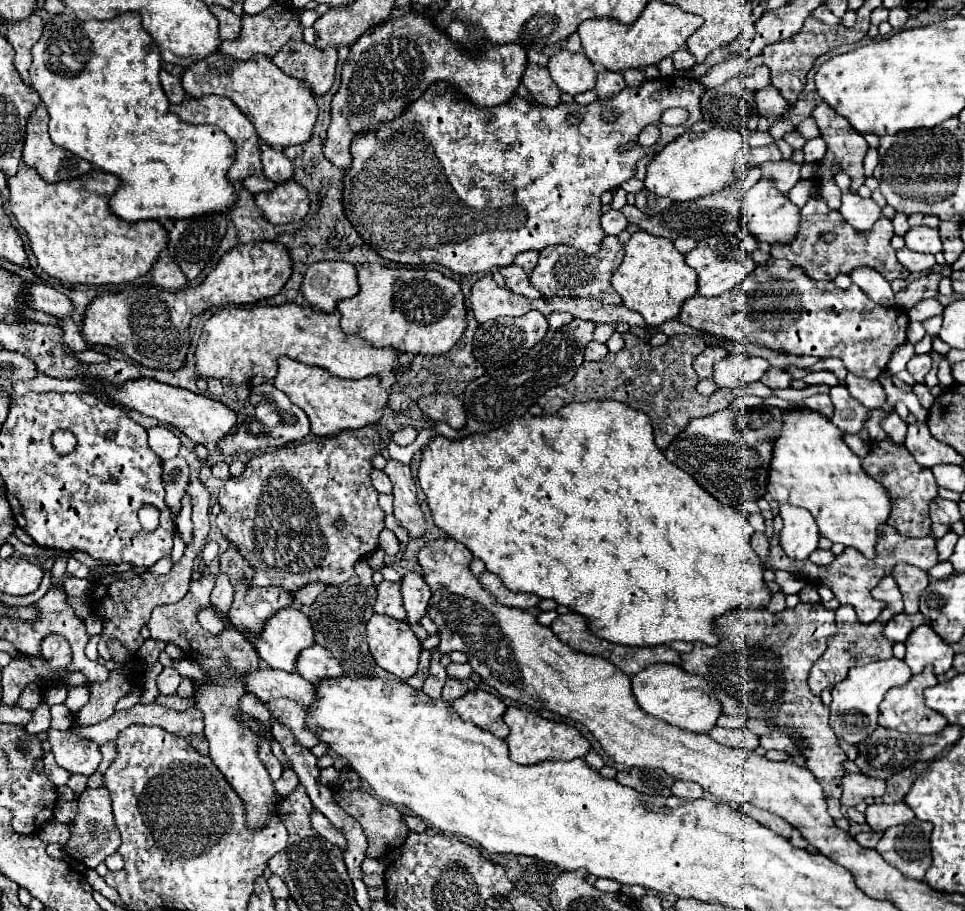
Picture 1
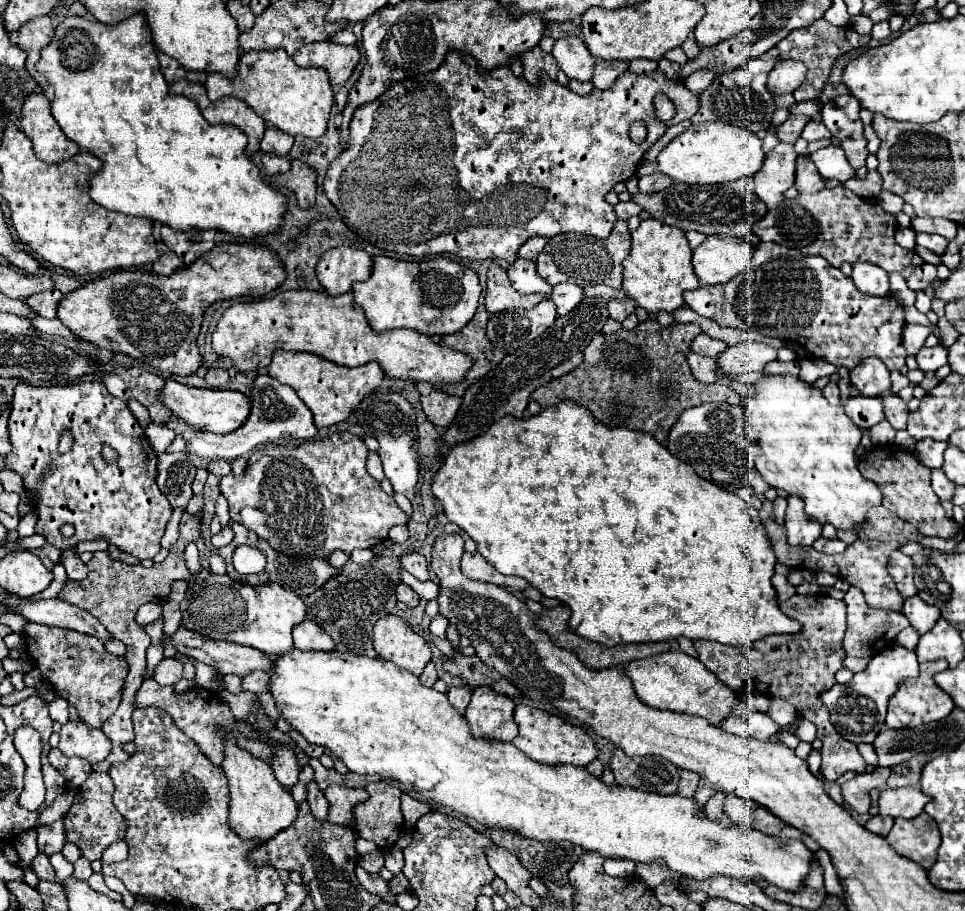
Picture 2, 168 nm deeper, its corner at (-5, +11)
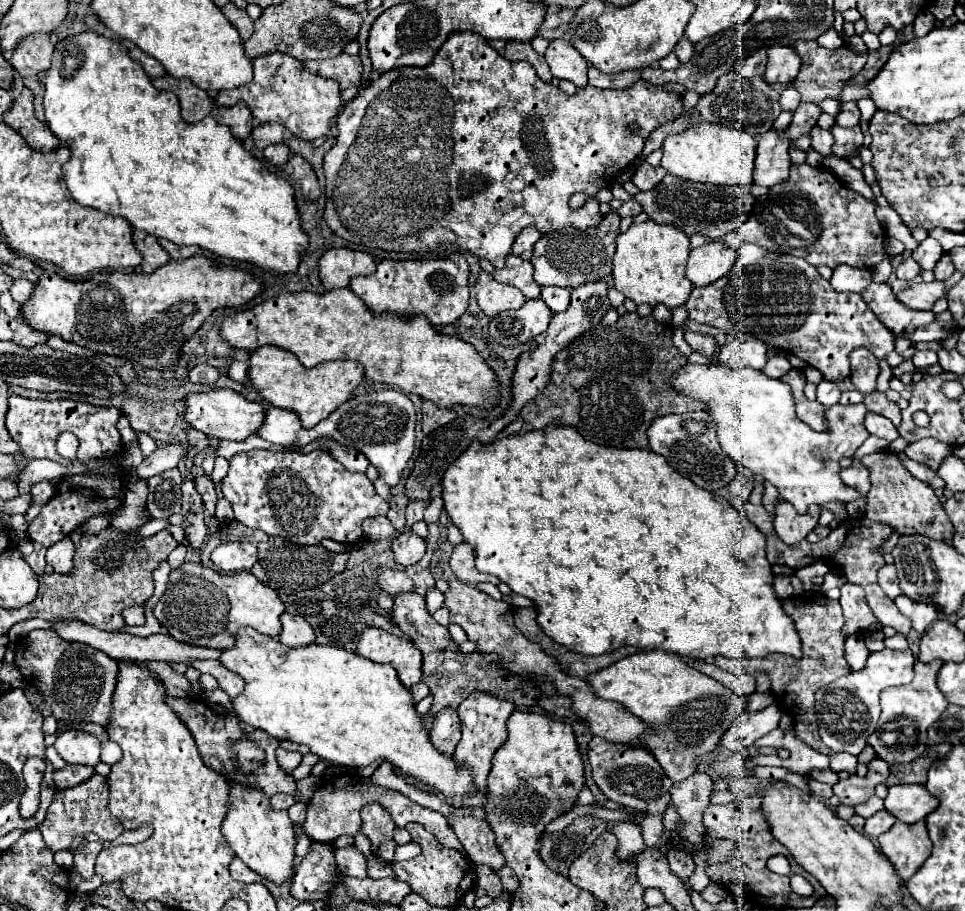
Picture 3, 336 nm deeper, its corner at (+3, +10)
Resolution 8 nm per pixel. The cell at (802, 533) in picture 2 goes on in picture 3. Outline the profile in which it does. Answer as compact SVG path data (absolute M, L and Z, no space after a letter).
M779 503L773 513L775 533L779 535L779 539L783 543L795 545L795 543L803 541L809 535L809 531L813 531L813 527L819 521L819 513L821 513L821 507L813 507L813 513L799 515L793 505Z

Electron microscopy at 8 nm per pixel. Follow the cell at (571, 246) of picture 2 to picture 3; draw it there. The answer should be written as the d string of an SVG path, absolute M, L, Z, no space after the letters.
M615 211L607 213L597 227L579 231L579 229L561 229L543 235L535 247L531 263L535 267L535 281L539 285L557 285L557 287L579 287L581 283L607 279L611 275L611 261L615 255L615 239L619 235L619 215Z

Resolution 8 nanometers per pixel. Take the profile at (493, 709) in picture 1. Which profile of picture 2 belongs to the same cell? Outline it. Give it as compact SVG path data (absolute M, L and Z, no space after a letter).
M479 686L473 690L465 720L469 722L473 736L511 742L517 736L513 710L515 704L511 698L497 694L489 686Z

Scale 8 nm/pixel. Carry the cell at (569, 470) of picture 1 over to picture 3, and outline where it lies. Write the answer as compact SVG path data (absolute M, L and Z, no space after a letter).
M551 425L543 431L529 431L525 435L501 437L489 445L473 441L465 453L461 453L459 459L445 471L443 501L451 521L461 529L463 541L473 547L477 569L497 575L511 587L511 591L535 601L537 623L543 633L571 651L583 655L603 655L623 645L633 645L641 649L665 649L687 661L711 661L719 655L731 659L767 657L771 653L783 653L795 659L801 657L801 637L795 629L795 621L783 611L773 589L775 575L771 571L771 563L765 557L765 535L761 535L753 523L743 519L729 501L713 499L709 491L699 489L695 483L691 483L691 479L675 473L667 461L653 451L595 445L585 441L573 427L559 425Z

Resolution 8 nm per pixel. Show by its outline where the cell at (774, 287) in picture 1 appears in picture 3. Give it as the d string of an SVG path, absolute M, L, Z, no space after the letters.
M749 243L741 245L733 271L729 271L725 279L719 279L709 287L693 289L685 307L689 309L689 319L697 323L717 327L727 335L753 335L765 345L785 349L801 357L811 367L819 369L823 379L827 381L843 381L849 377L849 353L857 347L869 349L877 359L885 359L885 355L895 349L895 335L885 325L881 325L881 321L873 315L861 295L833 291L829 281L825 281L817 273L817 267L809 265L801 257L771 253Z

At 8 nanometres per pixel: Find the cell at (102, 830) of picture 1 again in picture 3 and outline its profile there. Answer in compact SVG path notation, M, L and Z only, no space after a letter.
M97 773L85 783L57 791L53 803L47 809L45 821L39 825L45 845L51 851L61 851L71 847L73 841L81 839L83 833L95 833L101 841L117 839L123 833L123 825L119 823L117 817L111 815L111 811L107 809L107 801L109 801L109 783L103 775Z

